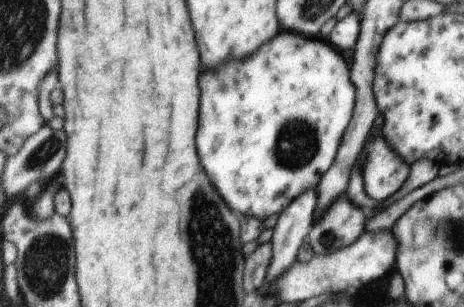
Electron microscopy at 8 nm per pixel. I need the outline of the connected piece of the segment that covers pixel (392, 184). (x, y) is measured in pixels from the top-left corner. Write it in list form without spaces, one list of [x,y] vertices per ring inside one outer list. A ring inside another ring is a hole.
[[[383,125],[374,129],[374,135],[370,135],[364,149],[367,158],[364,166],[365,186],[367,194],[375,200],[387,200],[397,194],[412,173],[412,166],[387,144],[381,130]]]

